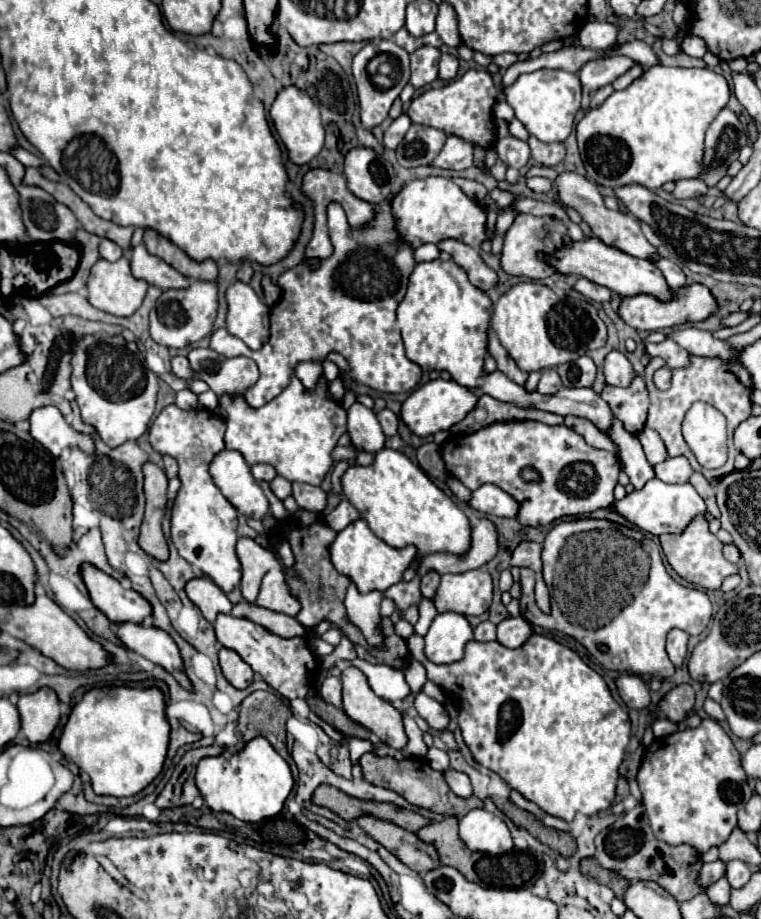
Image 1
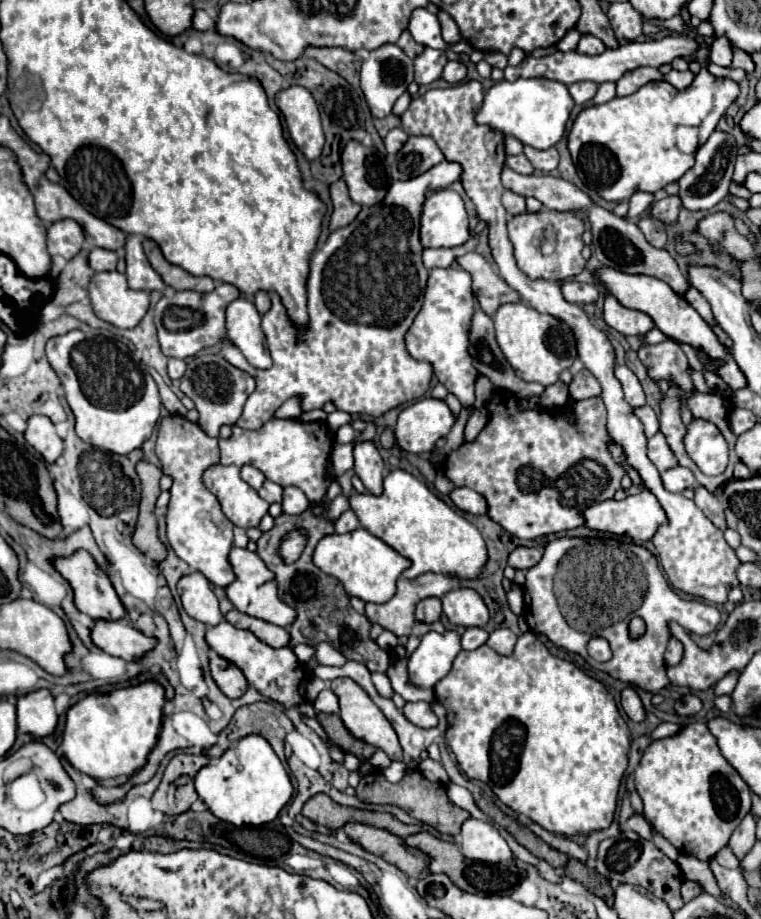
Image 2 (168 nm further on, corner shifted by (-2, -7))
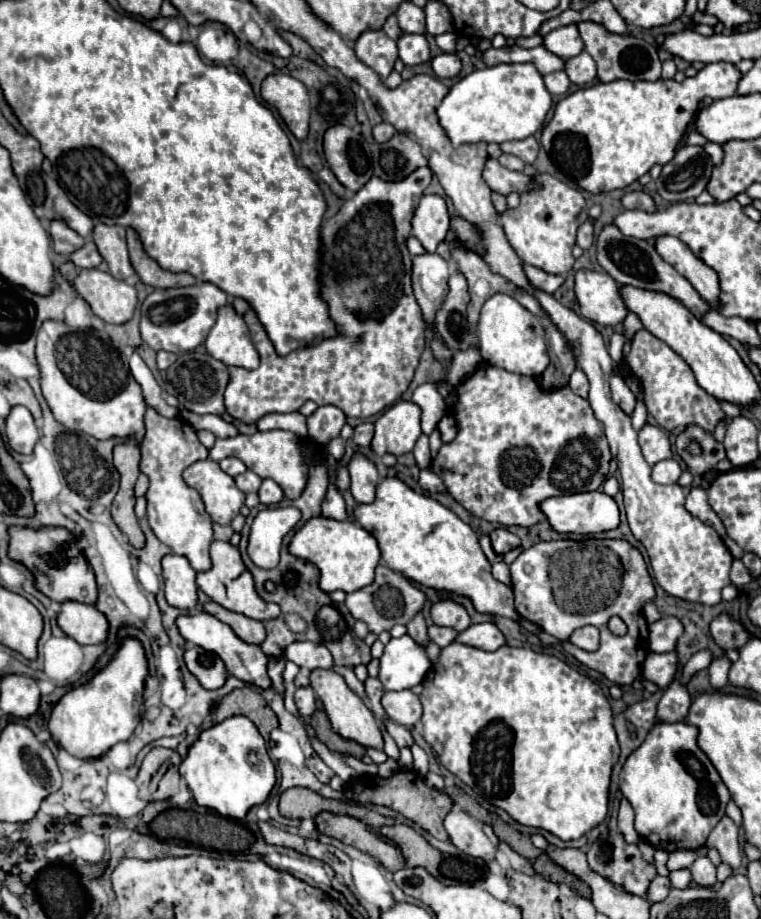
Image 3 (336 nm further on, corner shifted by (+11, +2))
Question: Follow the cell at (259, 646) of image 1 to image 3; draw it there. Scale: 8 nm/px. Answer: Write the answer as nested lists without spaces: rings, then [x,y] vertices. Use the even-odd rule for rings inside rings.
[[[200,611],[200,613],[194,613],[194,615],[180,615],[178,617],[178,629],[180,629],[180,635],[186,641],[190,641],[190,643],[194,643],[194,645],[198,645],[198,647],[202,647],[206,651],[212,651],[218,657],[222,657],[222,661],[226,663],[226,669],[228,669],[230,675],[234,675],[234,677],[242,679],[244,683],[250,683],[250,685],[254,685],[258,689],[270,689],[272,687],[272,681],[268,677],[268,657],[262,651],[262,647],[242,641],[232,631],[230,625],[222,623],[214,615],[210,615],[206,611]]]

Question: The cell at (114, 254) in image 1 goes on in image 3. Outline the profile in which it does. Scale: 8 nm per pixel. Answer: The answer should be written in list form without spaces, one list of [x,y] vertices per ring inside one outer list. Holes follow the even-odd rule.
[[[88,241],[86,245],[82,245],[80,249],[76,249],[76,251],[70,255],[70,261],[72,261],[78,269],[92,269],[92,267],[98,267],[98,265],[102,263],[102,255],[98,253],[96,243],[94,243],[94,241]]]

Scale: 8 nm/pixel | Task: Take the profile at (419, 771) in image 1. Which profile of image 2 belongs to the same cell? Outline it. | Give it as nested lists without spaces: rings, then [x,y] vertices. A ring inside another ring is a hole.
[[[409,770],[403,776],[403,780],[397,782],[397,784],[387,782],[379,772],[365,774],[365,776],[361,776],[361,782],[357,786],[357,798],[367,802],[367,804],[393,804],[393,806],[399,806],[409,816],[413,816],[413,818],[437,828],[441,834],[449,834],[449,836],[459,834],[461,824],[471,816],[467,810],[461,810],[459,806],[451,804],[447,794],[445,794],[445,788],[437,782],[429,782],[419,770]]]

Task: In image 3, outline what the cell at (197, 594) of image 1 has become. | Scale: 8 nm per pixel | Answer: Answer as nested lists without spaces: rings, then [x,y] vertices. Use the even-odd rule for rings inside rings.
[[[166,555],[162,559],[164,569],[164,591],[166,601],[172,607],[192,611],[198,605],[198,585],[196,585],[196,571],[192,569],[190,561],[180,555]]]

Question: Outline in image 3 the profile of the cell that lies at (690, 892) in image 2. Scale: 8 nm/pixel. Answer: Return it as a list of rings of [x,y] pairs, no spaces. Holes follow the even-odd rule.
[[[656,877],[654,879],[654,883],[650,883],[650,891],[648,891],[648,901],[652,901],[652,903],[656,903],[656,901],[662,901],[662,899],[666,899],[668,897],[668,893],[670,893],[670,879],[668,877]]]

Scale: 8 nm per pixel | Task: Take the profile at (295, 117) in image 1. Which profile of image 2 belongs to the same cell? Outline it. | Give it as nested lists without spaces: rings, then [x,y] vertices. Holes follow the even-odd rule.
[[[289,86],[275,96],[275,104],[285,116],[289,134],[297,148],[307,156],[307,160],[319,158],[325,136],[321,128],[319,108],[311,92],[307,92],[303,86]]]

